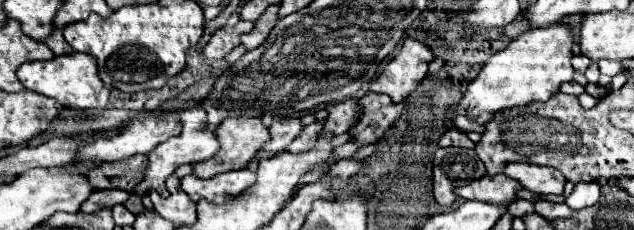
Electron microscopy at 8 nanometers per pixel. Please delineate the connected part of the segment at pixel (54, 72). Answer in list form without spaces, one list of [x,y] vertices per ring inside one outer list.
[[[73,53],[55,57],[51,61],[29,61],[17,69],[17,77],[25,89],[41,93],[45,97],[53,97],[63,107],[89,109],[101,113],[109,103],[109,91],[103,87],[103,81],[97,75],[97,63],[95,59],[91,59],[91,55]]]

